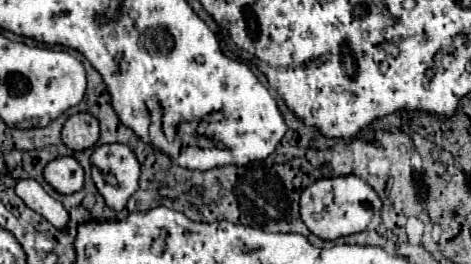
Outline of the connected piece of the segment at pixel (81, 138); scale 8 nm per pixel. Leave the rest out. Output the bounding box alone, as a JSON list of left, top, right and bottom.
[62,113,100,151]

